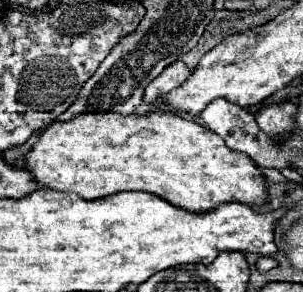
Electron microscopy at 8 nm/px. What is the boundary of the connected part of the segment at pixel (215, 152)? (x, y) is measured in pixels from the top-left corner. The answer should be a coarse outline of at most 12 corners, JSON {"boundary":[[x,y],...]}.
{"boundary":[[175,113],[55,121],[25,159],[89,201],[191,213],[269,201],[265,177]]}

